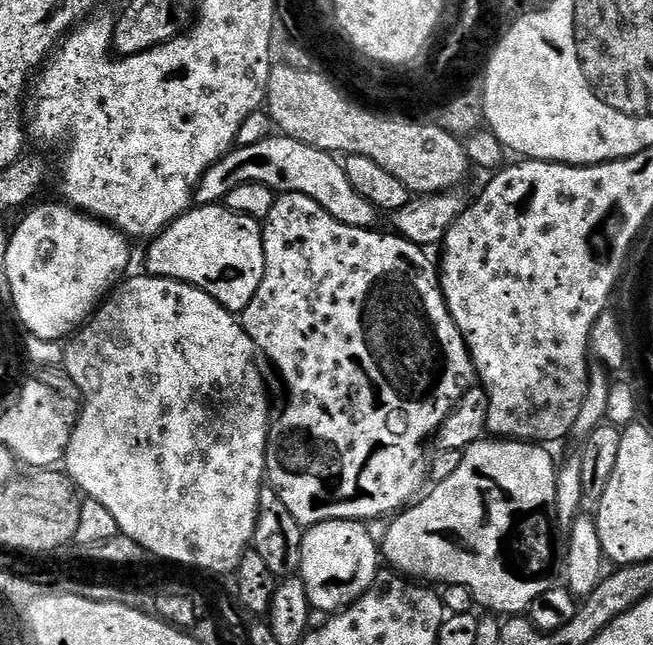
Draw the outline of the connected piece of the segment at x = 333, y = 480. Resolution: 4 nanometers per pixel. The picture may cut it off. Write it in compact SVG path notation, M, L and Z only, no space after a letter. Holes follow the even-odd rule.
M286 192L277 195L270 214L262 222L262 231L264 273L262 282L258 286L258 294L254 294L250 306L246 306L246 310L242 313L242 323L253 345L261 353L264 351L268 355L269 362L280 371L280 376L288 387L288 401L285 402L284 409L277 416L275 413L274 419L268 426L267 483L276 491L278 498L282 498L286 510L294 514L296 521L305 530L331 520L361 522L373 520L381 515L380 504L384 504L385 510L388 511L384 512L388 514L411 505L429 475L429 461L426 456L424 458L424 452L420 447L433 439L438 426L450 414L455 404L463 398L473 383L471 380L474 380L472 355L468 352L466 342L444 300L437 265L427 256L429 253L423 247L412 244L399 234L387 236L386 233L376 232L377 230L372 228L355 228L338 222L338 218L322 210L322 206L318 206L314 198L306 198L306 194ZM379 459L384 460L384 468L380 468ZM376 476L380 479L380 488L372 485Z

